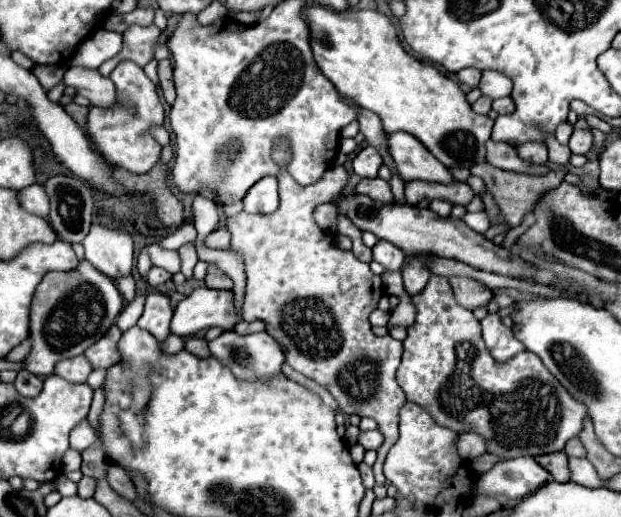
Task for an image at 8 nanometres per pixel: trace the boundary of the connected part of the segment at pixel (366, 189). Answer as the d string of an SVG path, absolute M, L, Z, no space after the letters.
M376 177L376 179L360 179L360 183L356 185L356 193L364 193L368 197L372 197L378 203L392 203L392 191L390 191L390 183Z

